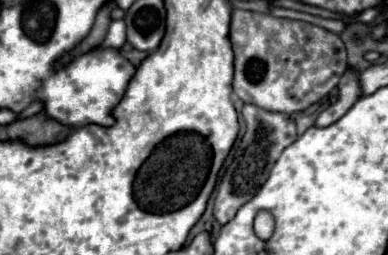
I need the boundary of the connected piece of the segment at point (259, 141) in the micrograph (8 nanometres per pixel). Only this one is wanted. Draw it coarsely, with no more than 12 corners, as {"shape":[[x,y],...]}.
{"shape":[[244,105],[246,133],[218,185],[228,223],[298,137],[286,113]]}

